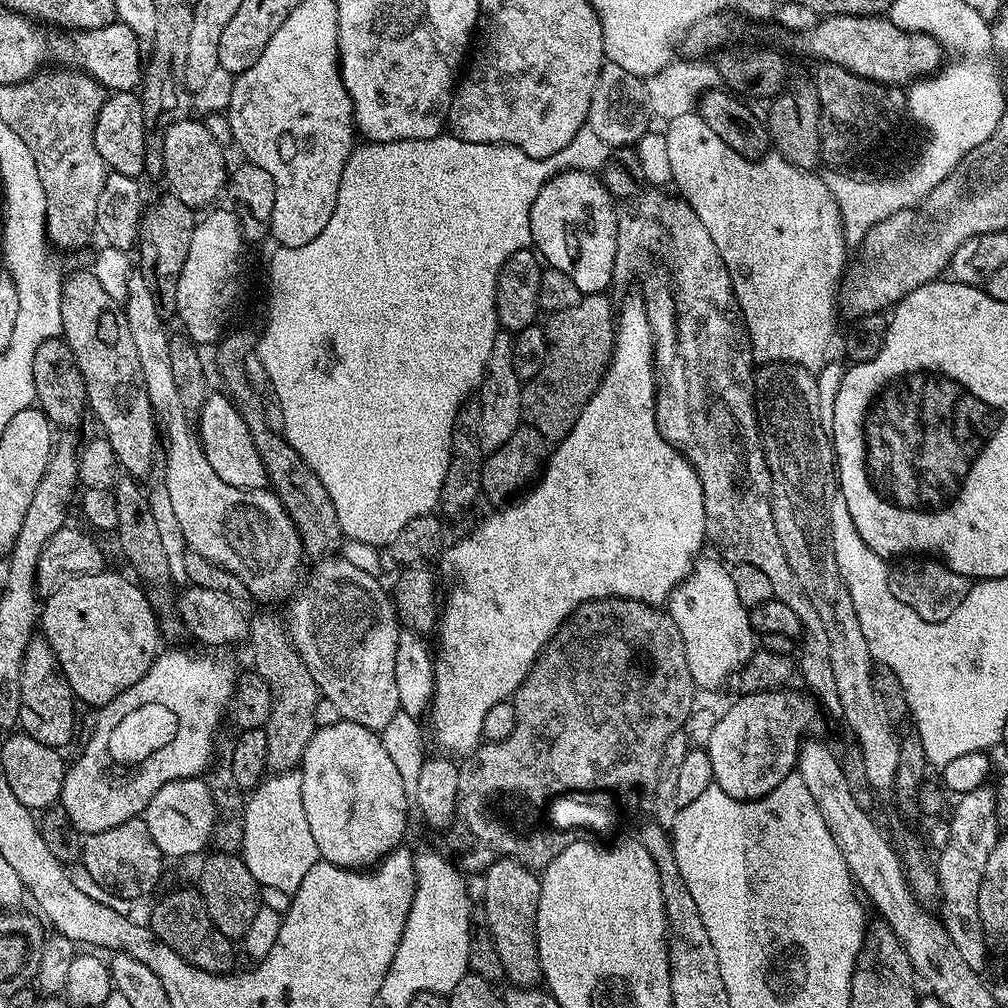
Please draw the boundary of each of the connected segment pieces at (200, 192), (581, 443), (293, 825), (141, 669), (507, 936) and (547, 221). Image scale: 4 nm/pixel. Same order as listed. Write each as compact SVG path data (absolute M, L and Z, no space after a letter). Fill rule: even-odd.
M189 118L179 120L165 130L163 138L163 177L170 184L171 195L186 203L193 210L209 207L219 192L225 189L228 165L221 141L216 139L205 121Z
M633 298L628 300L624 305L619 305L618 315L615 317L615 344L612 350L612 359L608 364L607 372L602 377L600 385L594 390L587 406L581 410L578 414L577 421L574 422L573 428L570 430L568 436L562 438L558 443L551 449L550 455L547 457L546 463L542 468L542 475L535 481L533 490L529 496L521 495L515 502L517 504L509 503L507 506L501 507L493 516L488 516L476 529L473 530L469 536L461 538L457 544L449 543L445 547L442 555L439 557L438 565L438 576L442 581L442 588L448 593L443 593L442 596L442 607L438 612L438 627L435 629L434 637L436 636L436 644L434 640L434 663L436 666L436 673L434 674L434 690L432 691L432 703L430 705L430 717L432 716L432 736L436 739L436 744L440 748L445 748L448 752L460 752L459 754L467 754L473 752L478 747L482 740L482 722L486 719L486 714L493 706L498 706L498 702L509 699L515 693L516 689L520 687L528 677L528 672L532 669L532 663L540 657L540 651L544 649L550 642L550 638L554 633L564 625L565 620L576 609L580 604L585 604L591 600L605 600L607 596L623 596L626 600L640 600L643 604L650 604L653 606L660 606L667 601L668 597L672 595L672 591L675 590L683 580L688 579L688 573L691 572L694 561L701 555L700 547L706 544L706 514L704 513L704 495L702 494L702 482L698 482L698 474L693 468L688 465L688 460L683 456L678 449L674 446L670 446L670 442L666 442L666 438L662 438L662 434L658 430L656 425L656 350L652 342L652 327L650 326L650 318L646 314L644 309L644 302L639 298Z
M299 771L278 772L269 775L267 779L256 785L254 791L247 797L244 806L244 833L240 852L246 862L246 870L254 874L260 885L260 902L277 914L290 910L292 893L302 886L302 878L320 860L318 846L314 846L314 834L310 834L310 822L306 822L306 806L302 806L302 778Z
M111 570L92 572L88 576L70 576L47 593L43 601L39 631L44 640L50 642L58 658L58 666L62 666L62 674L66 674L66 682L70 682L72 694L77 700L93 706L108 704L142 679L162 651L162 633L156 609L152 606L149 593L135 579L132 580Z
M499 860L482 873L484 880L484 912L482 919L488 923L498 958L502 958L504 975L512 986L531 988L541 983L538 942L536 941L536 915L540 901L540 876L533 869L522 866L517 860Z
M569 170L559 176L556 176L552 180L548 180L542 186L542 190L538 190L538 194L534 198L534 206L530 206L530 234L532 235L532 244L534 245L535 251L542 257L543 263L547 265L547 267L561 271L562 274L566 274L566 277L570 278L570 281L574 282L574 285L577 286L580 293L603 293L605 289L607 289L607 284L611 285L613 283L612 271L614 270L614 254L616 253L617 219L618 208L614 203L614 197L608 192L606 186L601 180L601 177L591 172Z

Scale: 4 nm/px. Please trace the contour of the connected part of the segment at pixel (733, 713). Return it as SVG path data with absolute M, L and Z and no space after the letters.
M750 692L717 715L706 751L715 787L723 795L735 800L760 800L769 796L797 767L805 739L804 727L812 712L808 708L795 708L786 693Z

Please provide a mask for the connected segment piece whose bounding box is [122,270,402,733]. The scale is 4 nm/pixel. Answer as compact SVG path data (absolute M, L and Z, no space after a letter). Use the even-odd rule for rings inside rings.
M138 270L133 271L122 307L130 326L130 334L134 338L134 346L138 350L138 358L142 362L142 378L146 378L146 390L156 412L156 422L162 433L163 443L164 440L168 443L168 449L165 452L163 449L162 452L162 486L170 494L170 504L174 506L174 514L182 526L182 538L186 538L188 551L202 554L202 558L214 562L214 566L222 566L222 570L230 570L230 574L234 574L242 582L242 586L246 586L253 601L289 599L286 631L302 662L306 662L306 670L310 670L314 682L320 688L321 697L334 702L343 719L358 722L358 726L366 726L371 732L379 733L390 722L390 718L400 711L398 681L394 678L394 654L398 650L402 624L398 619L393 597L384 593L383 586L366 569L359 568L348 560L332 560L336 558L321 559L317 563L320 565L300 584L300 567L306 561L304 543L275 492L267 487L230 486L222 482L222 478L214 474L210 462L206 462L204 448L200 445L193 425L191 428L190 417L178 398L177 384L174 383L170 367L170 332L164 329L165 317L158 314L154 298L150 295L150 286L146 286Z

